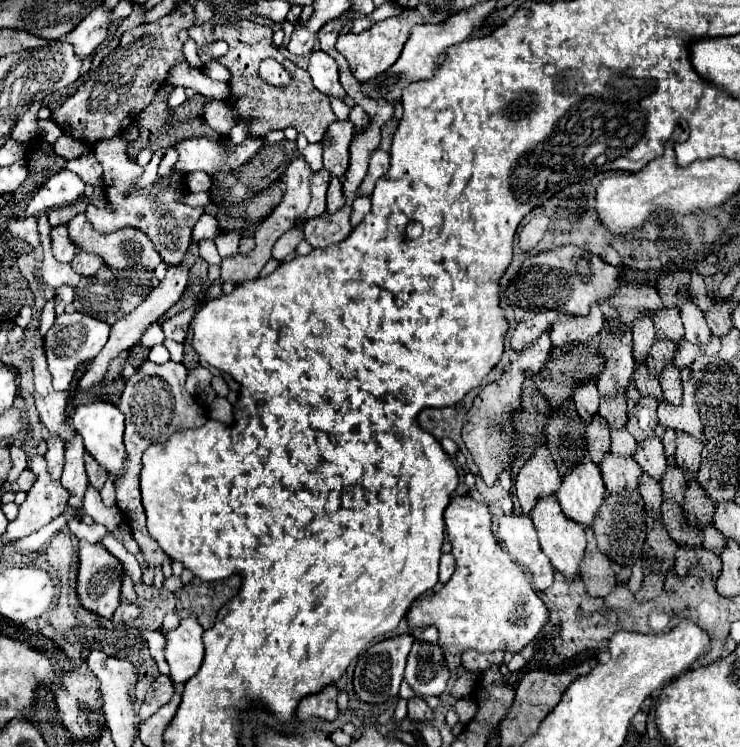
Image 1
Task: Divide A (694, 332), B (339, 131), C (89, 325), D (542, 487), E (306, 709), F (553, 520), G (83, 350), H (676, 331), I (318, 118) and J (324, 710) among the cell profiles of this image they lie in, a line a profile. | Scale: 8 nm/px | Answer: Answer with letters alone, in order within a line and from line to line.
A
B
C G
D
E J
F
H
I

